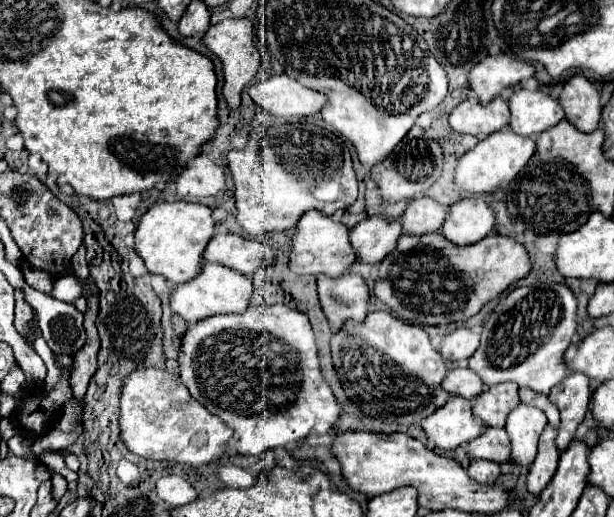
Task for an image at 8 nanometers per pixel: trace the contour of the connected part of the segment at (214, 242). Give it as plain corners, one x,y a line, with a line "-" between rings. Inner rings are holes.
218,231
208,241
202,257
204,261
226,265
248,277
256,273
260,263
270,265
274,261
274,255
266,245
252,239
244,239
234,233
224,233
224,231

